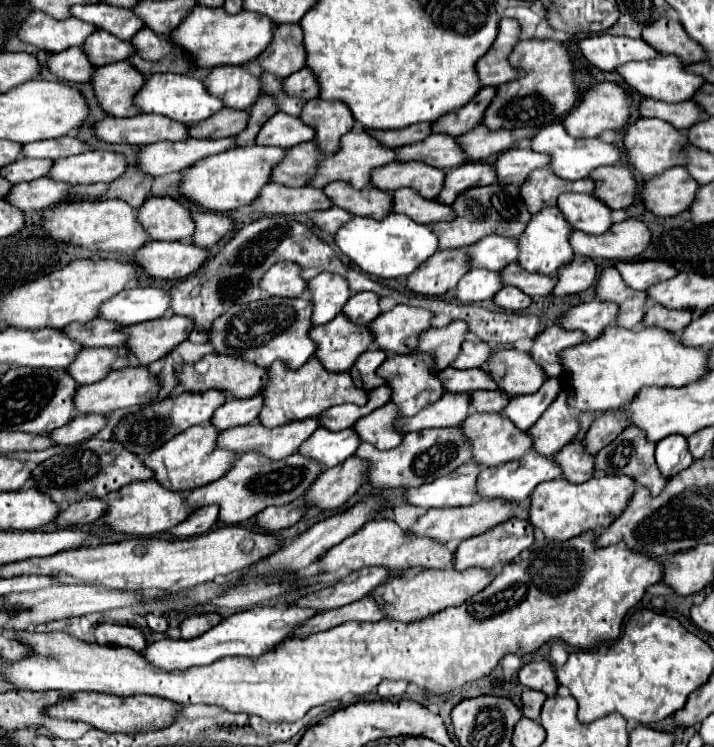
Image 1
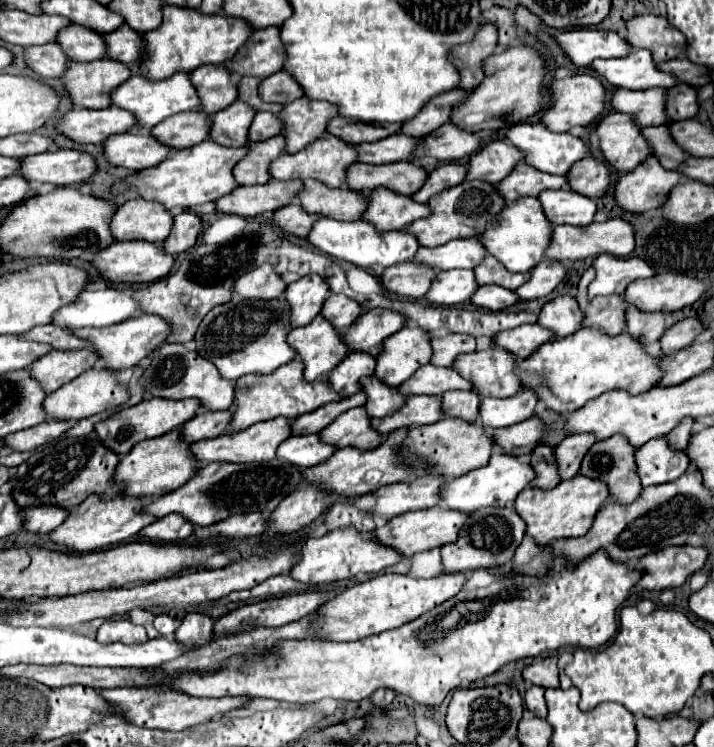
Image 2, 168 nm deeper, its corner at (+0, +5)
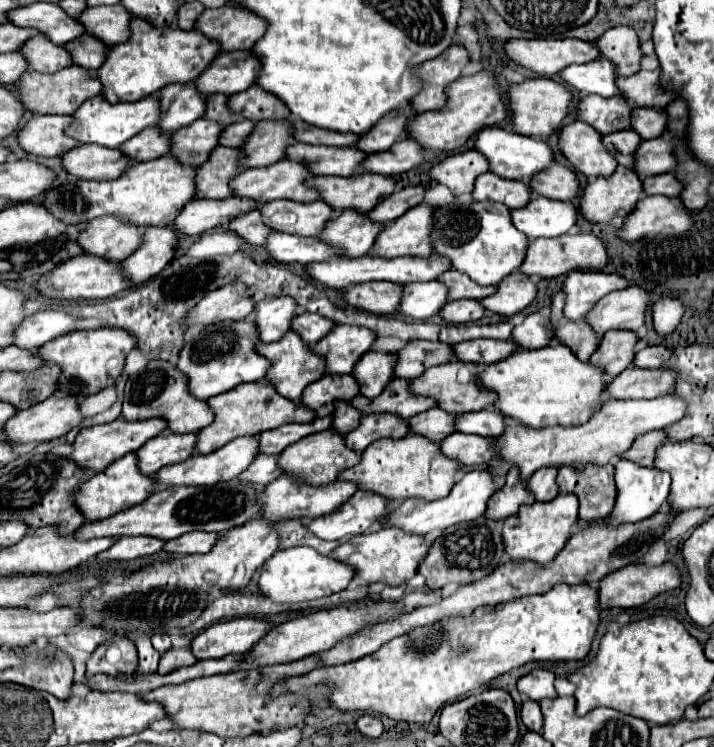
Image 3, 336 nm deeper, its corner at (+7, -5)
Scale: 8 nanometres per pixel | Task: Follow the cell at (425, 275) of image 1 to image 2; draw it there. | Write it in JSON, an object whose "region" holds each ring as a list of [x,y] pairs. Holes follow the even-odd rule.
{"region":[[[414,260],[404,264],[394,264],[386,268],[382,274],[382,284],[388,292],[404,298],[424,298],[432,280],[440,270],[424,264],[416,264]]]}

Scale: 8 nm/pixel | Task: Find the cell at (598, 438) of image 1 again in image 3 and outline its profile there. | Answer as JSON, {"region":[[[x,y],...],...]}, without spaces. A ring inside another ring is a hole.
{"region":[[[549,468],[549,470],[537,470],[537,474],[529,478],[527,486],[529,492],[535,494],[535,502],[549,502],[559,494],[555,476],[557,476],[557,468]]]}

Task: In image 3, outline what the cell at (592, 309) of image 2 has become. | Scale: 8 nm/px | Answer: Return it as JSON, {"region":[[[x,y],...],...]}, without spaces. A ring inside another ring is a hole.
{"region":[[[563,292],[553,294],[549,322],[553,326],[555,340],[561,342],[561,344],[565,344],[565,346],[569,346],[573,350],[573,354],[581,362],[587,362],[589,356],[599,346],[599,336],[583,320],[581,322],[569,322],[563,316],[563,302],[565,302],[565,294]]]}

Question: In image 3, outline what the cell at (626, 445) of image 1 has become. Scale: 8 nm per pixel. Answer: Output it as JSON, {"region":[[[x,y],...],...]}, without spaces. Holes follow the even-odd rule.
{"region":[[[613,464],[605,466],[587,466],[583,472],[573,472],[571,468],[559,468],[557,470],[557,486],[559,492],[563,494],[575,494],[579,498],[579,518],[589,520],[589,518],[605,518],[617,498],[617,488],[615,488],[615,468]]]}

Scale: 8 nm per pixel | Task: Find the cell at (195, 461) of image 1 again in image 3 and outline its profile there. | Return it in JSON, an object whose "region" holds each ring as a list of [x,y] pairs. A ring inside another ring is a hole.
{"region":[[[125,454],[125,458],[119,458],[117,462],[109,464],[103,472],[97,472],[89,476],[81,486],[77,488],[77,494],[73,496],[77,502],[77,508],[81,514],[85,514],[87,522],[109,518],[121,510],[127,510],[139,502],[143,502],[155,488],[155,480],[151,476],[145,476],[137,468],[135,454]]]}

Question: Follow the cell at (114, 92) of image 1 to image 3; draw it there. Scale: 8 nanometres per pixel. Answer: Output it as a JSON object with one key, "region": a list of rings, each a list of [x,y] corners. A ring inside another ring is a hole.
{"region":[[[67,66],[57,74],[25,72],[17,80],[17,98],[23,102],[23,108],[33,114],[73,114],[87,98],[101,94],[101,82],[91,76],[89,70],[81,66]]]}

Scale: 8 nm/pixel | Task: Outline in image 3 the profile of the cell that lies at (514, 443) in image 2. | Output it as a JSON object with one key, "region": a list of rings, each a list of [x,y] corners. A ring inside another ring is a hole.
{"region":[[[453,432],[449,434],[449,438],[443,438],[439,446],[441,446],[441,454],[447,454],[447,458],[453,458],[455,462],[465,466],[489,462],[493,456],[491,440],[483,436]]]}

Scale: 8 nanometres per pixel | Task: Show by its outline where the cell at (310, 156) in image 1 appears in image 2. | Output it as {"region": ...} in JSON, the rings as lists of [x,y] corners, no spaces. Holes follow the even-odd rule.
{"region":[[[274,136],[266,142],[248,142],[248,156],[242,158],[234,168],[234,178],[240,186],[252,186],[252,184],[266,184],[272,180],[268,174],[268,168],[272,160],[276,160],[280,154],[284,154],[286,140],[284,136]]]}

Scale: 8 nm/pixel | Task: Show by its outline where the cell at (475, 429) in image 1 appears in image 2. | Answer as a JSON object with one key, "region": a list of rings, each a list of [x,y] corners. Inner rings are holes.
{"region":[[[444,416],[442,420],[428,424],[428,426],[420,426],[420,428],[412,428],[408,434],[408,440],[404,442],[404,452],[406,454],[420,454],[424,460],[434,462],[436,464],[436,472],[448,476],[448,478],[458,478],[466,472],[470,472],[472,468],[480,468],[484,464],[488,464],[490,460],[490,452],[492,452],[492,438],[490,432],[480,424],[472,422],[468,424],[466,420],[452,420],[450,416]]]}

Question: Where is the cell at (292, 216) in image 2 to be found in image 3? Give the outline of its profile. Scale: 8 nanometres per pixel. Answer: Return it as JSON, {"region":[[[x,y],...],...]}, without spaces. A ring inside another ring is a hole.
{"region":[[[251,210],[249,214],[243,214],[241,218],[233,218],[233,222],[229,222],[227,230],[233,234],[239,234],[239,238],[243,238],[251,246],[263,246],[267,234],[271,232],[263,224],[259,210]]]}

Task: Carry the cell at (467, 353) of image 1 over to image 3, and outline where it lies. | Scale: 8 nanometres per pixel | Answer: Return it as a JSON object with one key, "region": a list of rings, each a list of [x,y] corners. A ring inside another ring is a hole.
{"region":[[[413,340],[395,354],[397,354],[397,370],[393,370],[393,376],[405,380],[413,380],[421,376],[427,368],[453,360],[449,344],[431,340]]]}

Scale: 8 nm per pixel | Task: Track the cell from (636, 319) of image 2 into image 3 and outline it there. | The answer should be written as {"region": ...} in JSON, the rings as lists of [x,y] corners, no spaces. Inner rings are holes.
{"region":[[[611,330],[607,332],[597,350],[591,354],[591,364],[601,368],[609,378],[621,374],[633,362],[633,348],[637,342],[637,334],[629,330]]]}

